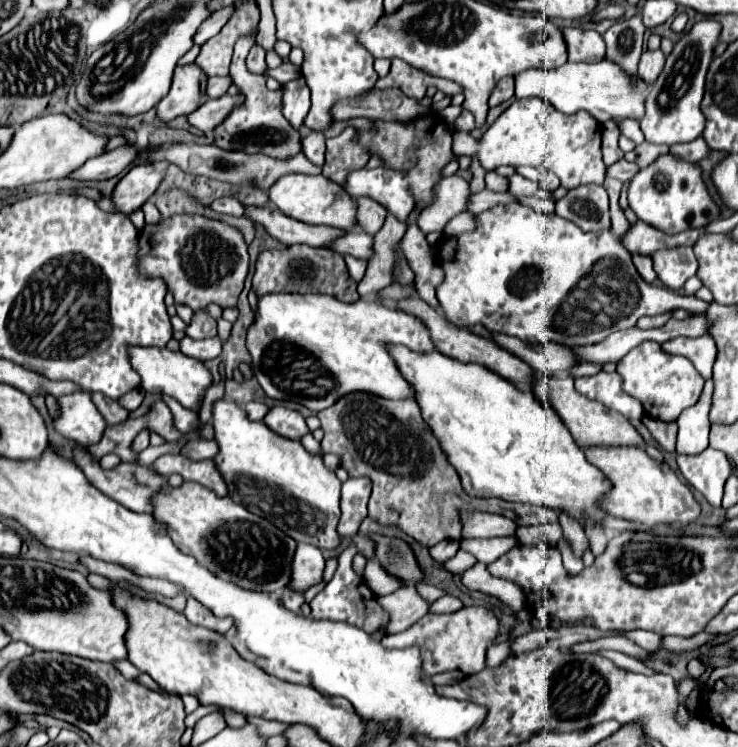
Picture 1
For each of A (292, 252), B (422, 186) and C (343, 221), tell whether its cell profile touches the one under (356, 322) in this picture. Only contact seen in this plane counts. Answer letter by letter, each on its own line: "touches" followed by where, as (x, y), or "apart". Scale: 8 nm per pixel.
A: touches (311, 293)
B: apart
C: apart

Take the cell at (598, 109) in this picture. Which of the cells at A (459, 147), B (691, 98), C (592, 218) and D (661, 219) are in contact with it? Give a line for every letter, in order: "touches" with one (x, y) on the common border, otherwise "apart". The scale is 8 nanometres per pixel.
A: touches (562, 111)
B: touches (645, 102)
C: apart
D: apart

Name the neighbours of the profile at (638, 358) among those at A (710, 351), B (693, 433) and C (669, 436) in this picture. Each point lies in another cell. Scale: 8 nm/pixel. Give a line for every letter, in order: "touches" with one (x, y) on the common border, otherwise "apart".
A: touches (686, 358)
B: touches (694, 403)
C: touches (658, 419)

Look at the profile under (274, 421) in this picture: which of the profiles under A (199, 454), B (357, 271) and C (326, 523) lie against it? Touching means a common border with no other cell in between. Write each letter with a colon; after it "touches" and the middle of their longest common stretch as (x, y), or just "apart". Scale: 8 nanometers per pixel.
A: apart
B: apart
C: touches (278, 434)

